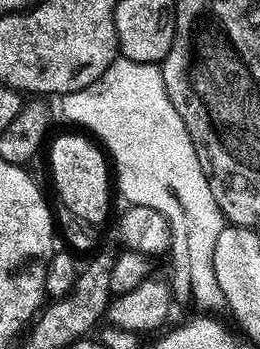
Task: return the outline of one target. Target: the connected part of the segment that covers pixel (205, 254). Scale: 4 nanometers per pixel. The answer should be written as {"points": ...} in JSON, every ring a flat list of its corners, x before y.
{"points":[[119,57,112,65,108,65,108,69,104,69,102,76,92,81,92,85,74,91,71,95,61,96,60,103,63,117,70,123,87,127,82,129,89,132,108,152,112,160,112,171,116,176,117,194,119,191,127,199,127,204,156,209,156,213,160,213,168,221,168,260,170,259,170,267,174,270,173,286,177,290,179,287,180,290,187,291,194,298,195,305,206,310,203,312,218,313,214,311,223,310,226,307,226,298,220,289,220,281,216,281,214,254,216,241,220,241,220,233,227,227,228,220,216,203,216,197,212,197,210,177,204,166,203,156,188,133,180,113,176,113,176,105,172,105,168,89,164,89,161,66]]}

